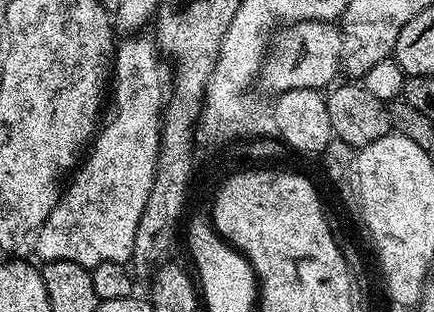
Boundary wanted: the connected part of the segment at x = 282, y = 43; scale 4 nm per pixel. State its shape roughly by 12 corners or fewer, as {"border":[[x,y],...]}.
{"border":[[299,20],[276,32],[259,83],[321,91],[342,67],[342,32]]}

